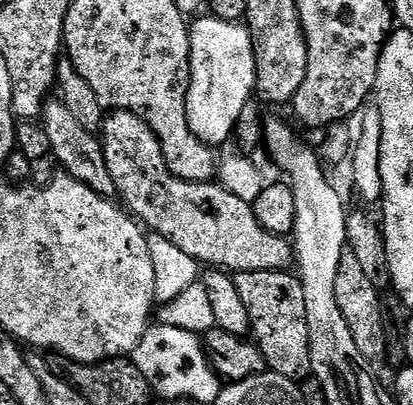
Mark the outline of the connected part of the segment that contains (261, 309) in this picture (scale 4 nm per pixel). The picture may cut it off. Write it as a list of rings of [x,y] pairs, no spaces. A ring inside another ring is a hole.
[[[238,272],[234,276],[238,298],[250,314],[250,336],[262,350],[267,371],[303,382],[312,376],[310,322],[306,314],[304,286],[296,274]],[[292,275],[292,276],[288,276]]]

